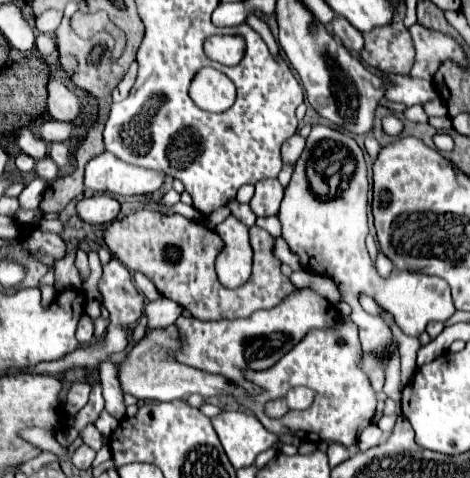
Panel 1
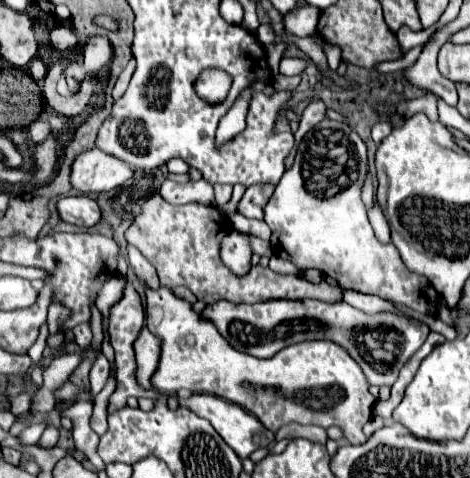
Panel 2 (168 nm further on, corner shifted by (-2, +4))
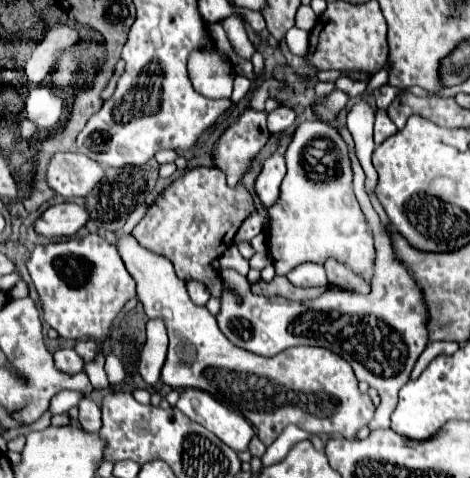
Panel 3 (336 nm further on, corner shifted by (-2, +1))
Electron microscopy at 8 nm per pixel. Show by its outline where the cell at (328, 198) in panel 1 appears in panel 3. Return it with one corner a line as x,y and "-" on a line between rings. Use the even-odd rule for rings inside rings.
302,121
296,127
294,139
286,151
286,169
288,171
280,187
280,199
270,207
272,221
268,231
268,253
274,259
272,265
276,275
286,275
296,265
306,261
324,263
328,257
334,257
336,261
348,265
354,273
362,275
364,281
370,281
374,273
374,241
364,213
352,193
352,169
346,143
342,141
340,133
322,121

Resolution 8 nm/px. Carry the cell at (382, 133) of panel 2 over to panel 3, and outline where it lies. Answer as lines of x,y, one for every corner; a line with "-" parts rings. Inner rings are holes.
378,109
376,111
376,125
374,125
374,143
380,145
384,139
388,139
390,135
394,135
398,129
392,123
392,119
388,117
386,109

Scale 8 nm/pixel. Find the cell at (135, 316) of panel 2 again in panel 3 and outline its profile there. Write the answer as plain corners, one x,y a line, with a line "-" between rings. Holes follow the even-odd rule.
200,389
180,391
176,407
192,421
212,431
220,441
224,441
234,451
246,451
250,439
254,437
252,425
242,415
228,411
206,391

